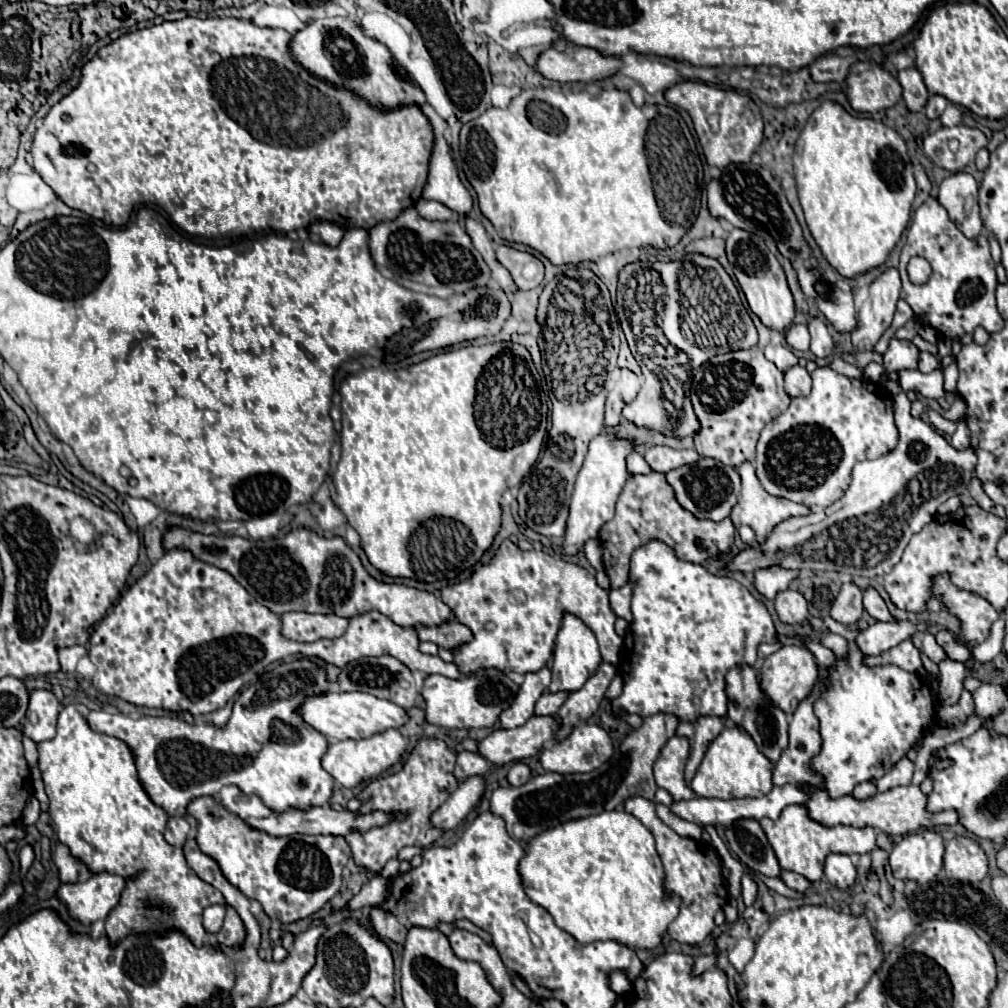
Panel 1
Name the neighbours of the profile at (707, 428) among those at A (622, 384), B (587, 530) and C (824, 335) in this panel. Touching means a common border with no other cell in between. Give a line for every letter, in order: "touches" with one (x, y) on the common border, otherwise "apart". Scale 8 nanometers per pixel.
A: apart
B: apart
C: apart

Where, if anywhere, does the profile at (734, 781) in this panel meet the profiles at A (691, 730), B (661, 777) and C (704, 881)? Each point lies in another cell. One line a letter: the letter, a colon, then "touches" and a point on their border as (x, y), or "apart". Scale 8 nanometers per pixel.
A: touches (705, 752)
B: touches (692, 789)
C: apart

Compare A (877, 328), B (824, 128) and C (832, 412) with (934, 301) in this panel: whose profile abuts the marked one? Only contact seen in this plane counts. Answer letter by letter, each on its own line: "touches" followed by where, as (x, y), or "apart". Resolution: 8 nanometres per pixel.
A: touches (901, 282)
B: touches (910, 219)
C: apart

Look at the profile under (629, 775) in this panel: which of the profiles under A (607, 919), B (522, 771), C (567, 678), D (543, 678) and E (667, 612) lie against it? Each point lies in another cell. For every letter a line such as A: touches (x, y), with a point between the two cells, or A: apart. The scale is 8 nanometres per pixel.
A: touches (568, 821)
B: touches (520, 785)
C: apart
D: apart
E: touches (666, 712)

